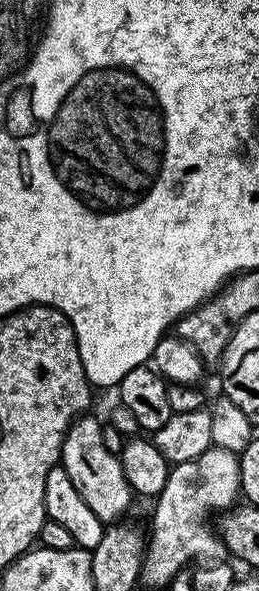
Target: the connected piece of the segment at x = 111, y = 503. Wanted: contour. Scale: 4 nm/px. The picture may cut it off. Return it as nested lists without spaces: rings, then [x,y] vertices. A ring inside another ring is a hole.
[[[81,415],[73,421],[66,431],[60,465],[70,475],[70,483],[74,483],[74,491],[82,497],[86,507],[105,523],[116,523],[128,509],[128,504],[134,500],[132,488],[126,483],[126,475],[120,466],[120,458],[115,453],[106,451],[102,444],[104,425],[96,422],[92,415]]]

